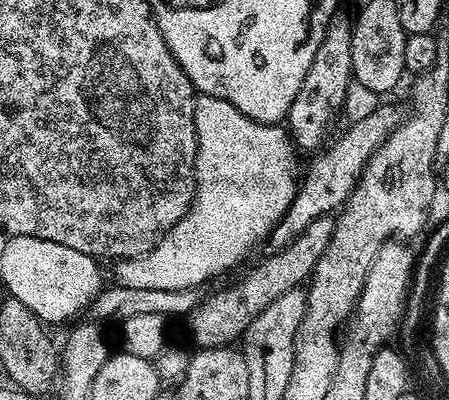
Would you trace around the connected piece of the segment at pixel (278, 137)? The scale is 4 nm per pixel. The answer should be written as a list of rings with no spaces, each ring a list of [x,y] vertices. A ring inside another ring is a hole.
[[[198,93],[194,98],[194,122],[196,123],[196,163],[194,164],[194,198],[190,204],[190,209],[186,212],[186,217],[176,223],[161,237],[154,245],[152,251],[148,251],[143,257],[128,257],[117,262],[114,269],[113,280],[124,287],[149,287],[155,291],[184,291],[185,289],[196,289],[205,286],[205,281],[210,281],[213,277],[218,277],[221,273],[229,271],[233,265],[238,265],[258,244],[265,242],[272,230],[278,225],[279,219],[286,214],[292,199],[296,195],[298,185],[296,184],[296,173],[294,177],[294,153],[295,146],[289,136],[278,125],[265,125],[256,119],[248,119],[232,103],[228,103],[219,97],[209,97],[203,93]]]

